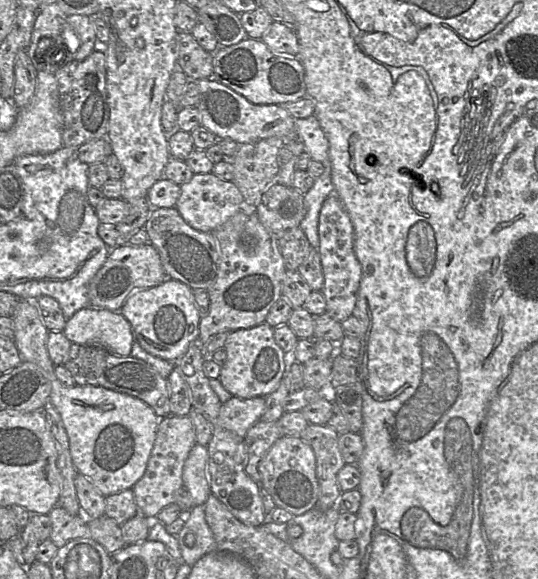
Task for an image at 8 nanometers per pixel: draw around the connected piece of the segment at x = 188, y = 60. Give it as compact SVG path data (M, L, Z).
M191 33L177 35L177 62L190 81L213 77L213 53L204 50Z

